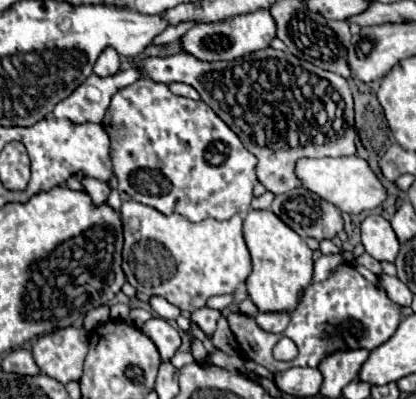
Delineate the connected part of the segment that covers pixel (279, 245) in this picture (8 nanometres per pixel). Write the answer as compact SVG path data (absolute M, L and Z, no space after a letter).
M249 210L243 220L243 236L253 258L253 272L247 278L251 300L259 312L293 312L313 276L313 252L307 242L271 210Z

